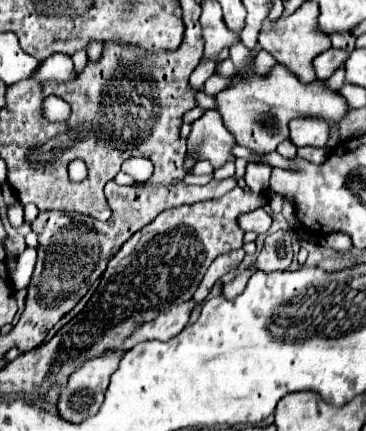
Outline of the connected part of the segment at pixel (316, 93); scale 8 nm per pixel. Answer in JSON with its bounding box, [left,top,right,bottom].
[215,44,347,154]

